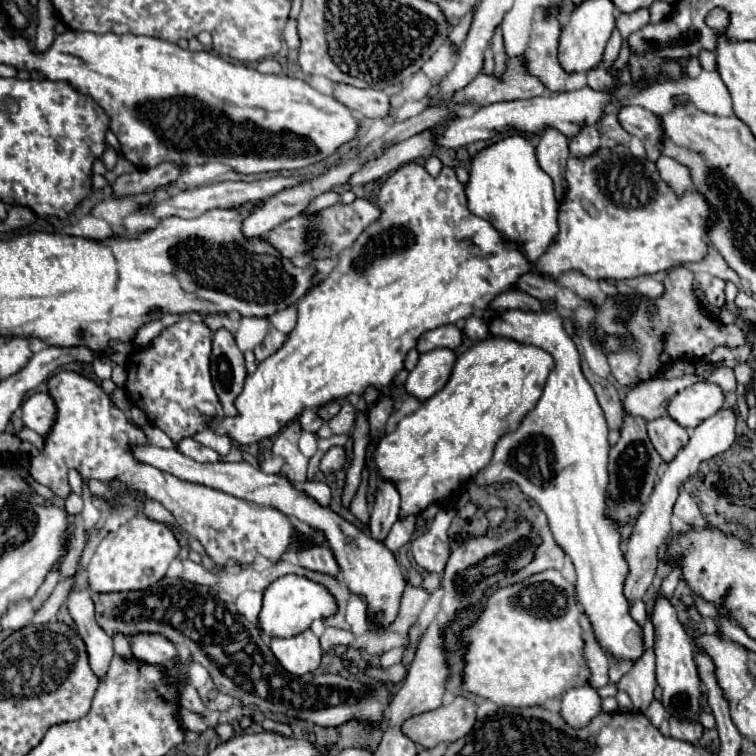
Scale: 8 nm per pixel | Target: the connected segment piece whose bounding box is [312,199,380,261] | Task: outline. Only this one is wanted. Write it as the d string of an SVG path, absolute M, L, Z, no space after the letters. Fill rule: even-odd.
M356 199L350 205L336 203L328 209L322 209L312 223L322 231L316 251L312 251L314 261L326 257L338 257L346 247L350 247L356 237L372 223L380 219L380 209L368 199Z

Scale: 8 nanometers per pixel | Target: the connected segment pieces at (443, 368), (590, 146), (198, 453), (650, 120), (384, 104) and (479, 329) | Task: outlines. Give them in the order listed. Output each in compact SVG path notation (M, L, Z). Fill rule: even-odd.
M434 349L422 353L418 365L408 373L408 379L404 383L408 395L416 397L418 401L426 401L436 395L446 385L454 361L456 355L450 349Z
M594 125L584 127L572 141L570 141L570 155L572 157L590 157L600 149L600 133Z
M186 437L178 443L178 451L184 453L186 457L198 461L198 463L216 463L220 459L220 455L214 449L208 449L200 443L196 443L192 437Z
M624 105L618 111L618 121L630 135L636 135L644 143L648 161L654 163L660 157L660 137L662 137L660 119L654 113L646 111L644 107Z
M336 85L334 97L348 109L364 117L386 117L390 113L390 97L376 89L356 89L352 85Z
M468 317L466 319L466 325L464 325L464 335L470 339L470 341L474 341L474 343L480 343L480 341L484 341L484 339L488 339L488 327L486 327L486 323L482 321L482 319L478 319L478 317Z

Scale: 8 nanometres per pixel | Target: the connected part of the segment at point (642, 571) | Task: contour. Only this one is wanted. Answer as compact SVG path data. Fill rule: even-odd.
M730 409L718 411L716 415L712 415L710 419L706 419L704 423L700 423L694 431L692 437L688 441L688 445L676 455L674 461L670 461L658 481L658 485L654 487L654 493L650 497L650 501L646 503L642 515L636 521L636 527L630 535L630 541L626 545L626 561L630 565L630 573L624 585L624 595L630 599L630 603L634 603L636 599L644 597L646 589L650 587L652 579L654 579L654 571L658 565L658 549L666 543L668 535L670 535L670 515L672 515L672 507L678 499L678 489L682 487L682 483L690 477L694 477L694 473L698 471L698 465L704 459L712 459L718 453L724 453L726 449L732 447L736 435L734 435L734 425L736 425L736 417Z

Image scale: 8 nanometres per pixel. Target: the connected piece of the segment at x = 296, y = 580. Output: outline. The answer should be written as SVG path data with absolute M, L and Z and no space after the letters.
M284 575L276 579L262 595L262 611L258 615L260 631L268 637L294 637L310 627L314 619L326 619L332 613L336 613L336 601L334 597L318 583L298 577L298 575Z

